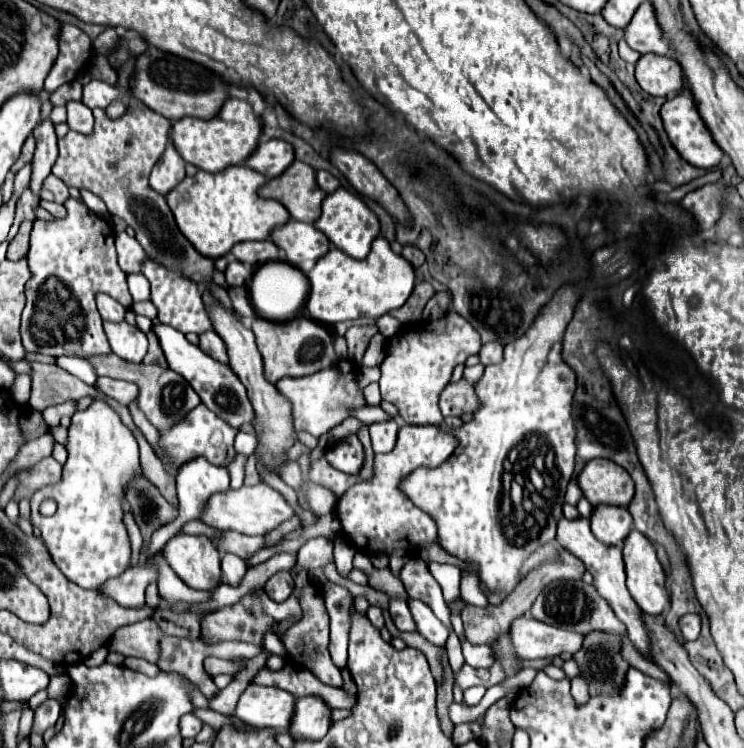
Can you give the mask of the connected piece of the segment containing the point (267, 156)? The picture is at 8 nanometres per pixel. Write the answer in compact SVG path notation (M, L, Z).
M260 140L246 166L260 172L268 180L280 176L294 160L294 148L284 140Z

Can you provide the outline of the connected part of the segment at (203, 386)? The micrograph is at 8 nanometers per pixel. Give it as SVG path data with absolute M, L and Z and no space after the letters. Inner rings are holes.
M154 324L154 332L160 340L160 346L166 354L166 360L168 360L168 366L178 372L200 396L200 400L216 414L220 416L226 424L230 424L232 428L240 430L240 426L244 424L250 424L252 418L254 418L254 408L246 396L246 388L244 384L238 380L238 376L232 372L230 366L226 364L220 364L218 360L210 358L208 354L204 354L198 346L190 344L186 340L184 334L180 334L178 330L174 330L172 326L166 326L166 324Z

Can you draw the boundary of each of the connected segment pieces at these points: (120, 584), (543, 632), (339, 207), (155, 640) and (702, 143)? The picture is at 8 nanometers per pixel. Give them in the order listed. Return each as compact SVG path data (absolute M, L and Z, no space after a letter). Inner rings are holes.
M154 558L150 562L144 562L142 566L130 568L124 574L108 580L98 590L106 596L112 596L120 606L140 608L144 606L144 590L152 582L158 582L158 564Z
M520 616L510 626L510 642L518 658L534 660L560 656L562 652L574 656L582 648L584 636L544 624L530 616Z
M338 188L336 192L332 192L324 198L322 216L316 220L314 226L320 232L324 232L336 248L344 250L348 256L354 256L354 258L366 258L370 252L372 240L380 234L380 224L378 224L378 218L374 216L374 212L370 212L364 206L364 202L360 200L358 194L348 192L346 188Z
M142 620L136 624L128 624L122 626L114 632L108 650L112 652L120 652L124 656L136 656L136 658L144 658L148 662L156 662L158 654L160 654L160 638L162 638L162 630L156 626L154 620Z
M684 90L682 94L674 96L672 100L666 100L662 110L660 110L660 116L662 116L662 124L664 124L664 130L672 142L672 146L678 150L678 154L692 166L696 168L714 168L720 164L724 152L716 146L716 142L712 140L708 128L704 126L696 106L694 106L694 100L692 100L692 94L690 90Z

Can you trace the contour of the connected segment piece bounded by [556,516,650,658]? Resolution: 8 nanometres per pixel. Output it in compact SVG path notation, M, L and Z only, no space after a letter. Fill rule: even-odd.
M562 518L558 522L558 534L556 534L556 542L568 550L570 554L574 554L576 558L580 558L586 566L586 570L594 576L594 586L600 592L600 596L604 596L604 600L610 602L612 610L616 612L616 616L626 624L628 628L628 638L632 640L632 644L646 656L650 658L650 640L644 628L644 620L642 620L642 610L636 606L636 602L632 600L628 588L626 588L626 572L624 572L624 562L622 562L622 548L620 546L608 546L602 544L600 540L596 540L596 536L590 532L590 522L586 518Z

